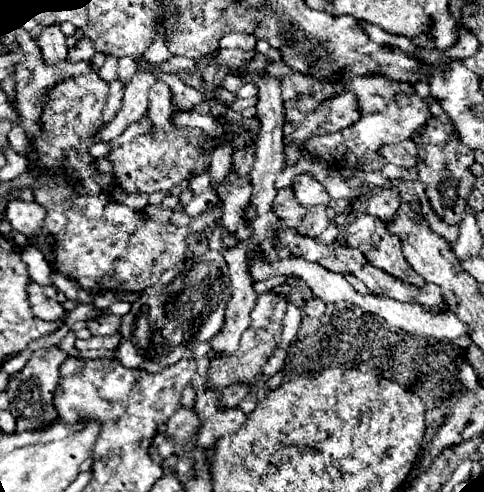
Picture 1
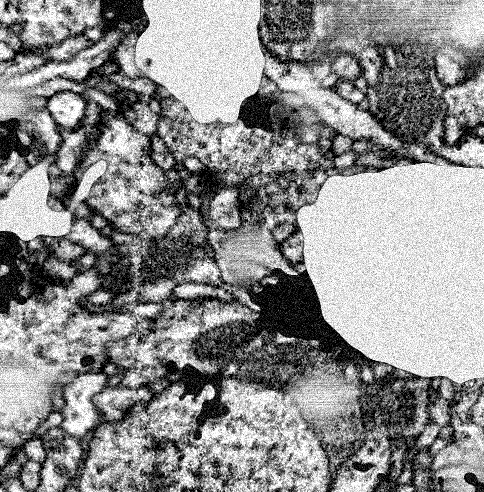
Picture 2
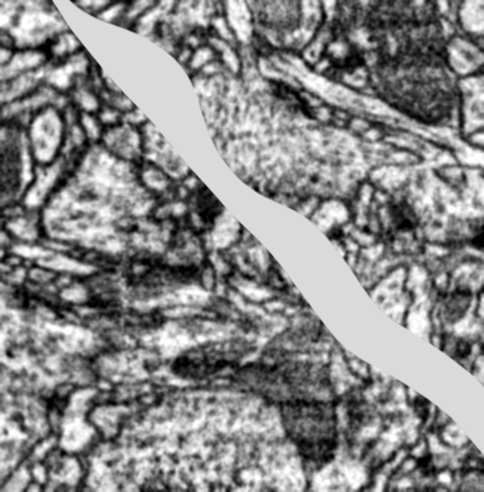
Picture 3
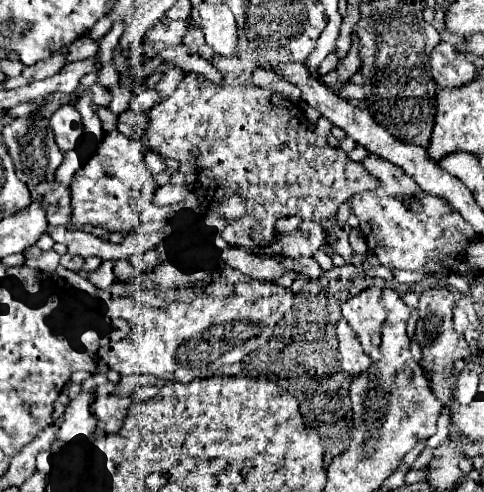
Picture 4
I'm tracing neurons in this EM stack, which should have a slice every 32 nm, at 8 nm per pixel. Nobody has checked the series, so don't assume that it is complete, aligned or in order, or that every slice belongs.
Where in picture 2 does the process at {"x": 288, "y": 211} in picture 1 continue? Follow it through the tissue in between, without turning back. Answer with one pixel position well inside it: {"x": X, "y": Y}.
{"x": 283, "y": 231}

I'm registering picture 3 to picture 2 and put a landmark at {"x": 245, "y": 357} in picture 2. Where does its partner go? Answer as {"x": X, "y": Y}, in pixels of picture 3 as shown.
{"x": 234, "y": 371}

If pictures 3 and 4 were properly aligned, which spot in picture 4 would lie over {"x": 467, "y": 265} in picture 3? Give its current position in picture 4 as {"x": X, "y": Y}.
{"x": 436, "y": 287}

